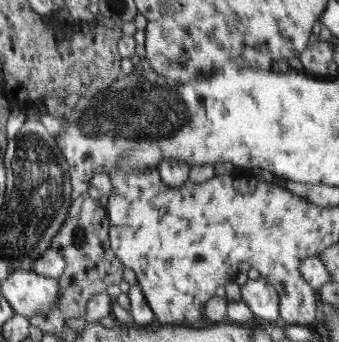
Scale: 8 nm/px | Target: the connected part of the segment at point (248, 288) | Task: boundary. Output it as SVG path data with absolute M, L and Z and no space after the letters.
M262 277L258 279L239 278L242 301L250 307L256 320L264 324L271 320L279 320L280 298L278 292Z

